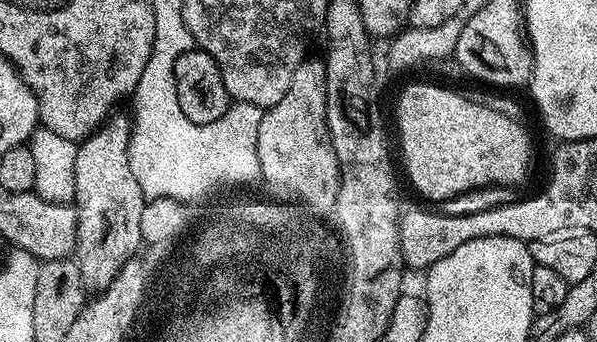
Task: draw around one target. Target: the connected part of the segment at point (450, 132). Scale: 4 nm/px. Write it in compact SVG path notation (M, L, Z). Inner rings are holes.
M411 82L402 87L398 107L394 114L403 126L403 147L407 154L405 178L423 198L431 202L443 202L482 186L515 186L531 170L531 138L518 118L510 118L482 101L474 102L455 90L434 86L431 82Z

